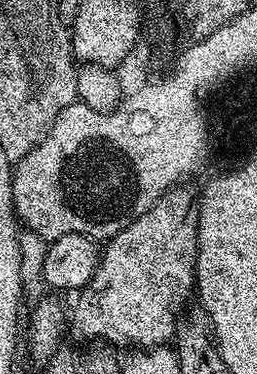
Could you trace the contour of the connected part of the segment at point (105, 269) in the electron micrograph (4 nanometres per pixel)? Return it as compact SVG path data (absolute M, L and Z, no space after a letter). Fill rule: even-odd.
M180 185L171 188L157 200L154 205L149 208L145 213L141 213L141 217L137 217L125 229L121 229L116 235L112 235L110 239L106 240L105 246L102 248L99 264L93 273L93 277L85 286L82 291L78 292L75 303L75 315L70 316L69 323L77 334L83 338L83 341L102 341L108 345L114 345L116 348L124 349L150 349L152 347L161 347L170 344L175 338L176 326L188 306L189 300L192 298L195 291L195 266L197 265L197 249L199 248L199 204L197 202L197 195L187 188L187 185Z

